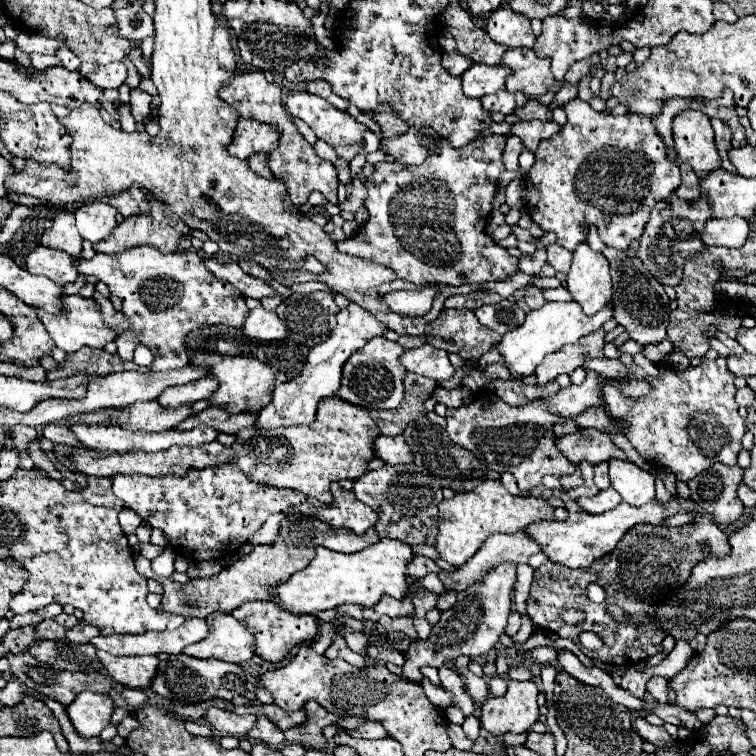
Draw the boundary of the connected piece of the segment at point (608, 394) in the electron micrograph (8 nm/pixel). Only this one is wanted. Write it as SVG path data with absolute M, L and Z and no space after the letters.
M622 354L618 360L628 370L628 376L618 380L620 384L628 384L630 380L644 380L650 384L650 392L642 398L624 396L624 392L612 384L606 384L602 390L612 418L620 422L628 442L646 462L654 468L672 470L676 478L684 482L692 480L716 462L728 466L736 464L746 426L734 400L736 376L728 372L724 356L704 360L702 364L688 366L686 370L674 370L672 374L668 366L658 366L658 376L648 376L630 354Z

